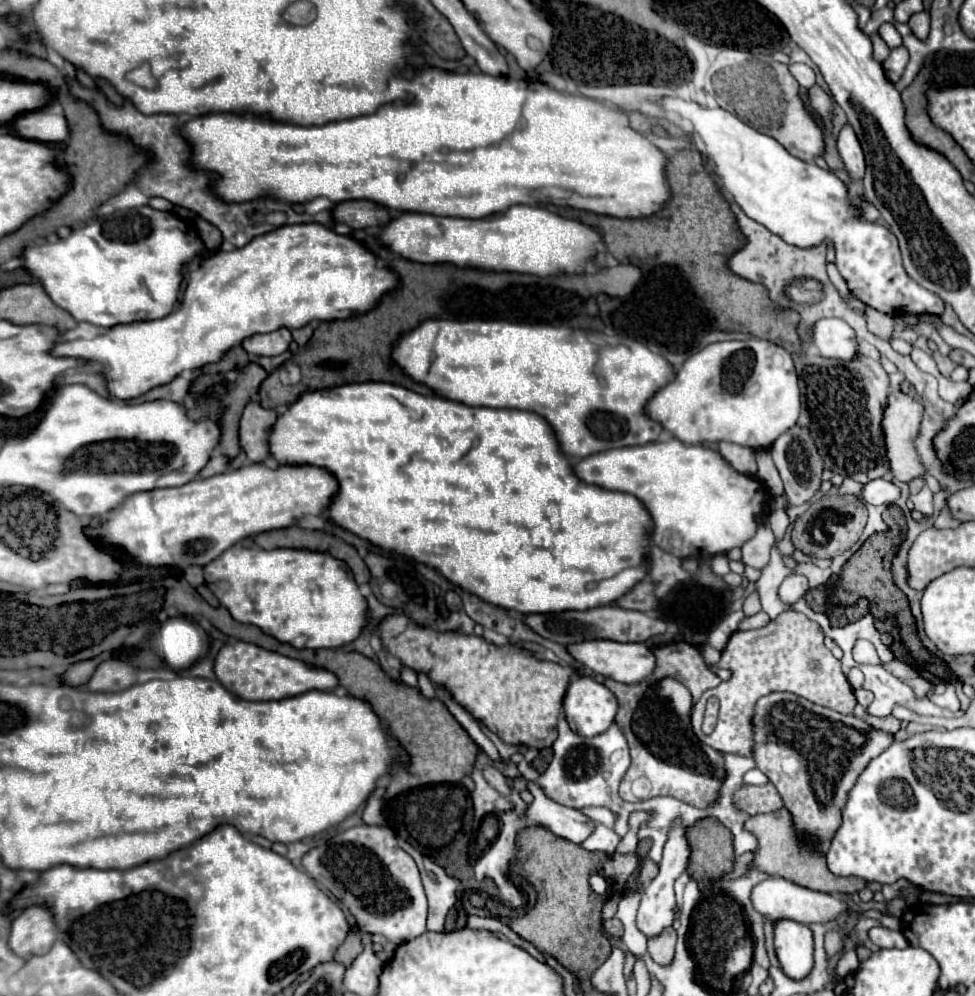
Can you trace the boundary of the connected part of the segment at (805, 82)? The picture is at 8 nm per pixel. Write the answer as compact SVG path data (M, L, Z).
M790 64L790 74L798 80L798 84L800 84L802 88L810 88L810 86L814 86L814 82L816 82L814 70L808 68L806 64Z

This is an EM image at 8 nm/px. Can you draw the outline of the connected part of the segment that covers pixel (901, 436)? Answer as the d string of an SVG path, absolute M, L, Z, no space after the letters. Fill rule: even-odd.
M902 392L888 394L886 410L882 414L882 434L884 434L884 446L886 446L886 458L890 464L890 474L898 482L910 482L912 478L918 478L926 472L914 452L914 446L912 446L912 440L914 440L918 426L920 426L920 418L922 418L922 404L920 402L912 400L910 396L906 396Z

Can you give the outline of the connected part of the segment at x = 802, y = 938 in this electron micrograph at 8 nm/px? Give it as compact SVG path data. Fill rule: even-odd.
M778 920L774 926L774 948L786 976L800 980L812 970L812 932L806 924Z

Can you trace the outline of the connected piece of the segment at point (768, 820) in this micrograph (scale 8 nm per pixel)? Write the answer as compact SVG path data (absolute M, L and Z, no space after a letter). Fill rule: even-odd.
M786 808L776 810L776 812L768 812L768 814L750 816L746 820L746 830L750 830L758 838L758 850L754 850L754 860L750 864L750 868L754 868L754 870L766 872L770 876L780 876L780 878L786 878L798 886L818 890L818 892L828 892L828 894L834 894L834 892L854 894L866 886L866 882L862 878L856 878L856 876L840 878L840 876L830 874L830 870L826 868L826 858L818 856L808 846L804 846L796 840L794 830L792 830L790 812Z

